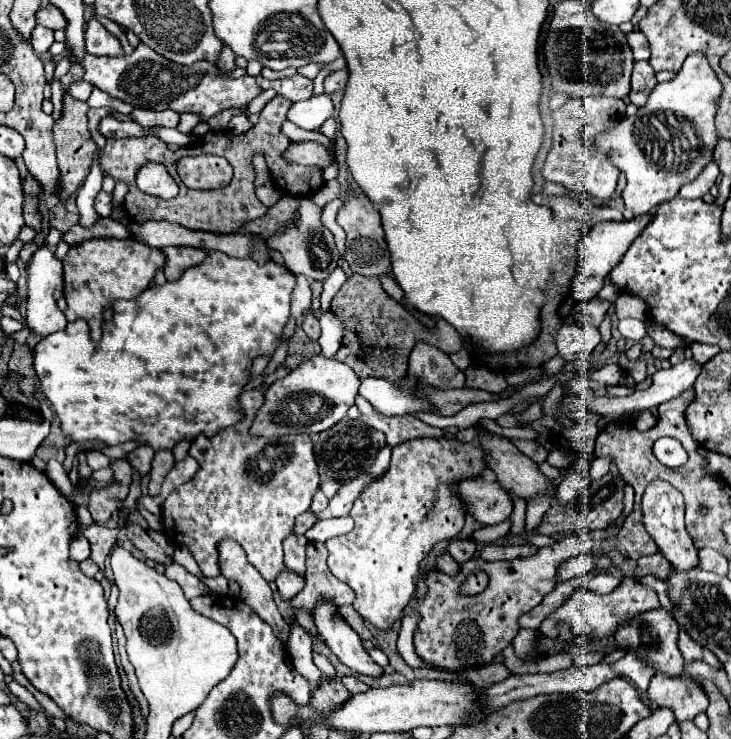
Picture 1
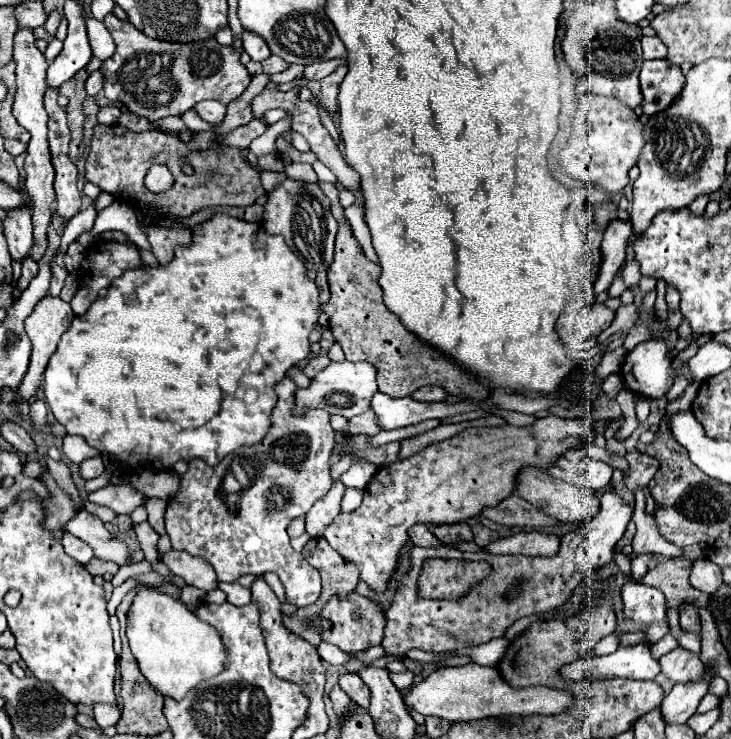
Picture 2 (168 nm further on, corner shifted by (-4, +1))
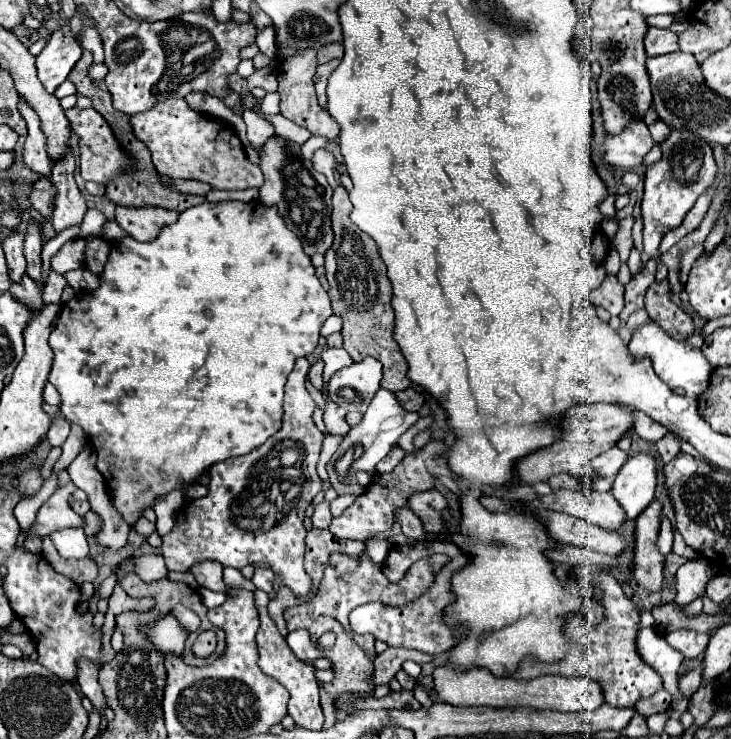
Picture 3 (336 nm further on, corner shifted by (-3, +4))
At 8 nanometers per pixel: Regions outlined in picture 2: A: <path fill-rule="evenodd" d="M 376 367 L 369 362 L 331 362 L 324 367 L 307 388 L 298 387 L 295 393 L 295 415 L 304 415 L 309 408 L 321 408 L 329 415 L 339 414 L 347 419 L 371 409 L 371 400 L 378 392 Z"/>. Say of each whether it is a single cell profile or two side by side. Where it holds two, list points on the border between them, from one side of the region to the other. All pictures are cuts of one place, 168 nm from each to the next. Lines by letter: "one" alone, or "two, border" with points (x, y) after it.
A: one

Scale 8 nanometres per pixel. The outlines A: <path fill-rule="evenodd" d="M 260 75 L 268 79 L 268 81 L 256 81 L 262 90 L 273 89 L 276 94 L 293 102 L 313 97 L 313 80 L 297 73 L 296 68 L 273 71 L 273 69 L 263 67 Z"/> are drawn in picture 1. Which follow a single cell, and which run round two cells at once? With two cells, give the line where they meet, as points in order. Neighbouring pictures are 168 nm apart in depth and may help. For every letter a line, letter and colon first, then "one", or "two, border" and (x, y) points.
A: two, border (296, 71), (293, 75), (284, 78), (268, 80)

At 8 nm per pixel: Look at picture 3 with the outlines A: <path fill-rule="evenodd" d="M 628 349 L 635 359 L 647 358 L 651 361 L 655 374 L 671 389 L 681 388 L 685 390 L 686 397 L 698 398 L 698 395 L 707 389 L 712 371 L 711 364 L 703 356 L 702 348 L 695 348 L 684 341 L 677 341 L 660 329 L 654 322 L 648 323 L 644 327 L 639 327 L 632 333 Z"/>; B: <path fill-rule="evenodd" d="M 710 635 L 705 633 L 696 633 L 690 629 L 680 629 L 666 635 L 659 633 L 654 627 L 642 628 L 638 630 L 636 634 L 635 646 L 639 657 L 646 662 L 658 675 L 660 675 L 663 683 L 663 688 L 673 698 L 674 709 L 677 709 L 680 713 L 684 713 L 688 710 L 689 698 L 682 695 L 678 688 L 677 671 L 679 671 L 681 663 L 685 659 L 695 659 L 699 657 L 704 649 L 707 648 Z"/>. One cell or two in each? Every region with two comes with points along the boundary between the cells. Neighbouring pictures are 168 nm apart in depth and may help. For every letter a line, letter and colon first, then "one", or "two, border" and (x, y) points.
A: one
B: two, border (665, 635), (664, 639), (666, 642), (684, 659)

